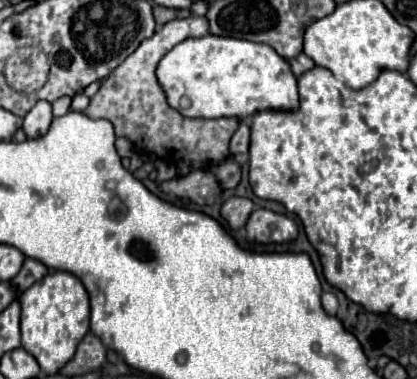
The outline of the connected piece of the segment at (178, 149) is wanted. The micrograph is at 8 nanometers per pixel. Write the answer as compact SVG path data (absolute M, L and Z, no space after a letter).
M204 17L174 19L166 23L154 37L140 43L140 47L122 61L118 69L104 79L100 91L92 97L90 107L84 111L90 117L106 117L112 121L116 135L126 137L138 149L154 153L160 159L172 163L190 163L192 171L208 169L210 165L220 165L230 157L230 139L238 129L238 119L188 119L172 109L166 101L166 93L156 79L156 67L160 59L180 41L190 37L204 37L208 33L208 23Z

